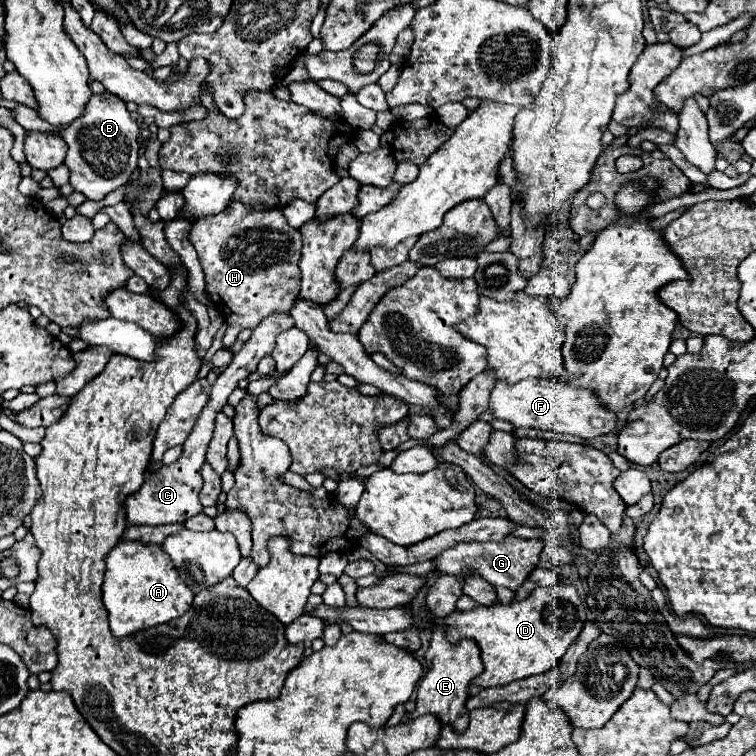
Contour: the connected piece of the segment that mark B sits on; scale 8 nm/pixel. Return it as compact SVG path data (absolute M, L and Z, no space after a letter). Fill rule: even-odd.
M111 93L91 95L91 99L85 105L85 111L73 123L61 129L51 127L45 119L39 117L35 109L27 105L13 107L13 113L15 113L15 121L27 133L31 131L55 133L67 143L69 149L67 149L65 165L69 167L69 173L71 173L69 183L75 191L87 195L87 199L101 201L113 189L123 187L131 179L131 173L137 169L137 151L139 151L137 135L141 133L139 125L135 123L135 119L131 119L123 101Z

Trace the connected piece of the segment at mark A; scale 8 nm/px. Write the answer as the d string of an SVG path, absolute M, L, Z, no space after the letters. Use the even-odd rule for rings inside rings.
M121 539L105 559L105 577L103 577L103 605L109 615L109 629L115 637L133 635L139 629L155 627L167 623L179 615L185 615L191 609L193 593L179 577L171 557L163 551L161 545L141 543Z

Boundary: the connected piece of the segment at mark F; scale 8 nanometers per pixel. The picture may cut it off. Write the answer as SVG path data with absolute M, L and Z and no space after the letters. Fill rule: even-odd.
M525 379L519 381L517 387L511 387L509 383L495 383L489 409L497 419L505 419L515 427L535 427L555 433L579 435L585 439L607 435L617 425L617 413L609 411L593 391L573 387L557 379Z

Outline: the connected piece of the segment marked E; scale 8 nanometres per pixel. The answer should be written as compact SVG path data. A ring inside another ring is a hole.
M437 627L431 637L431 645L425 653L425 675L419 681L417 687L417 699L415 699L415 711L407 713L403 723L409 723L421 715L435 715L441 725L451 725L455 733L463 733L469 723L469 711L465 709L467 701L467 689L471 685L473 675L479 675L483 671L483 663L479 659L479 647L471 641L461 641L457 645L447 645L443 627Z

